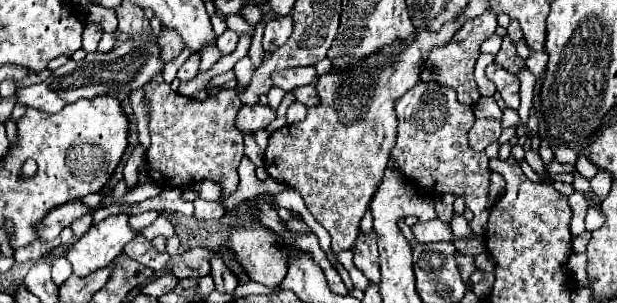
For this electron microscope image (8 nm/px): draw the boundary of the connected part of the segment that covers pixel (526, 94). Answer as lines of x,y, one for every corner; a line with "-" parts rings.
529,69
519,71
519,81
521,81
521,107
519,107
519,117
523,123
529,121
529,111
531,111
531,101
533,101
533,89
535,89
535,75

